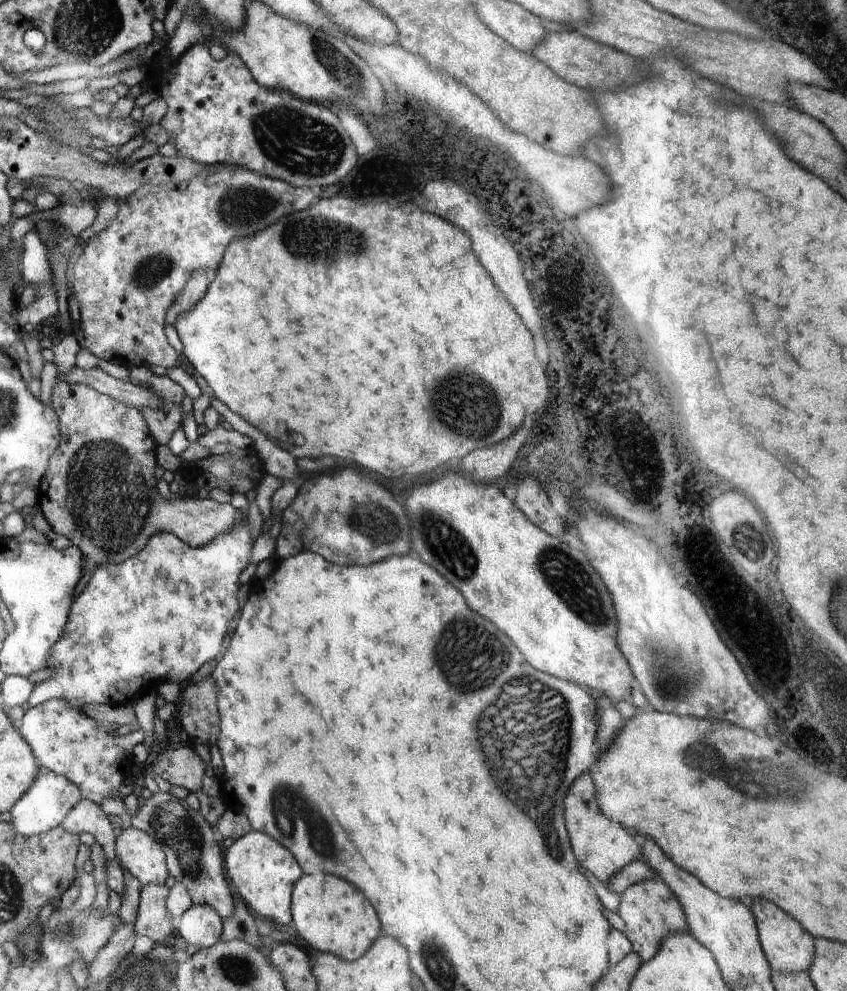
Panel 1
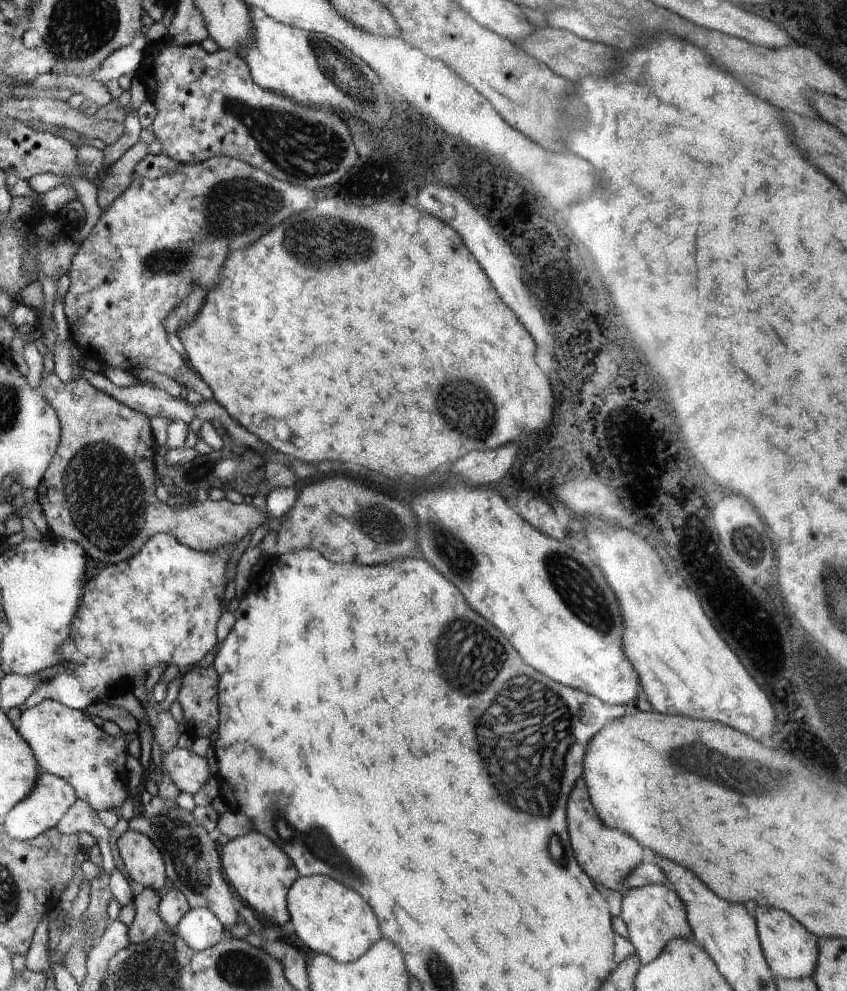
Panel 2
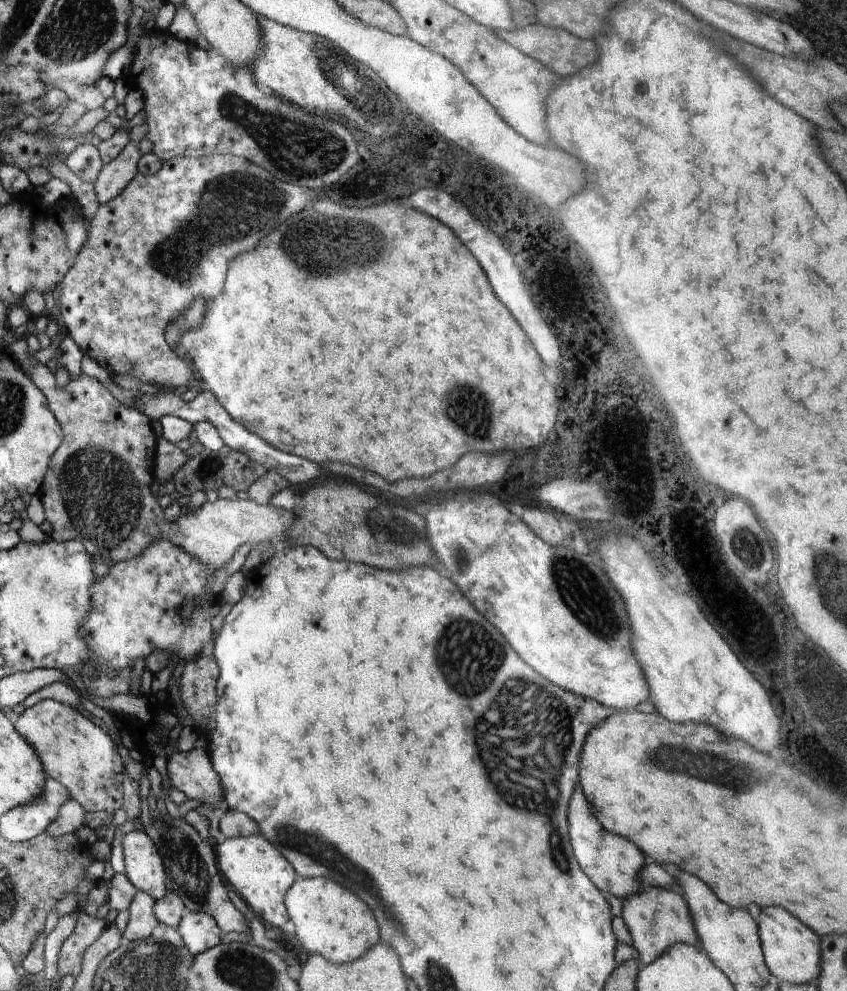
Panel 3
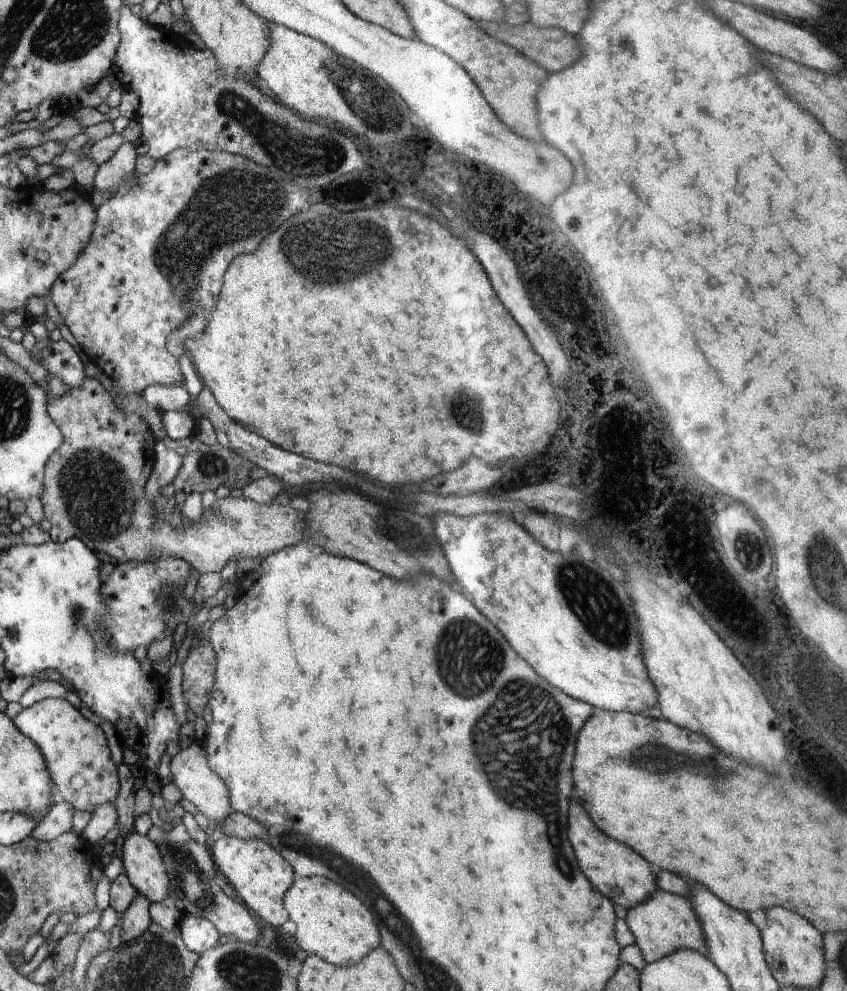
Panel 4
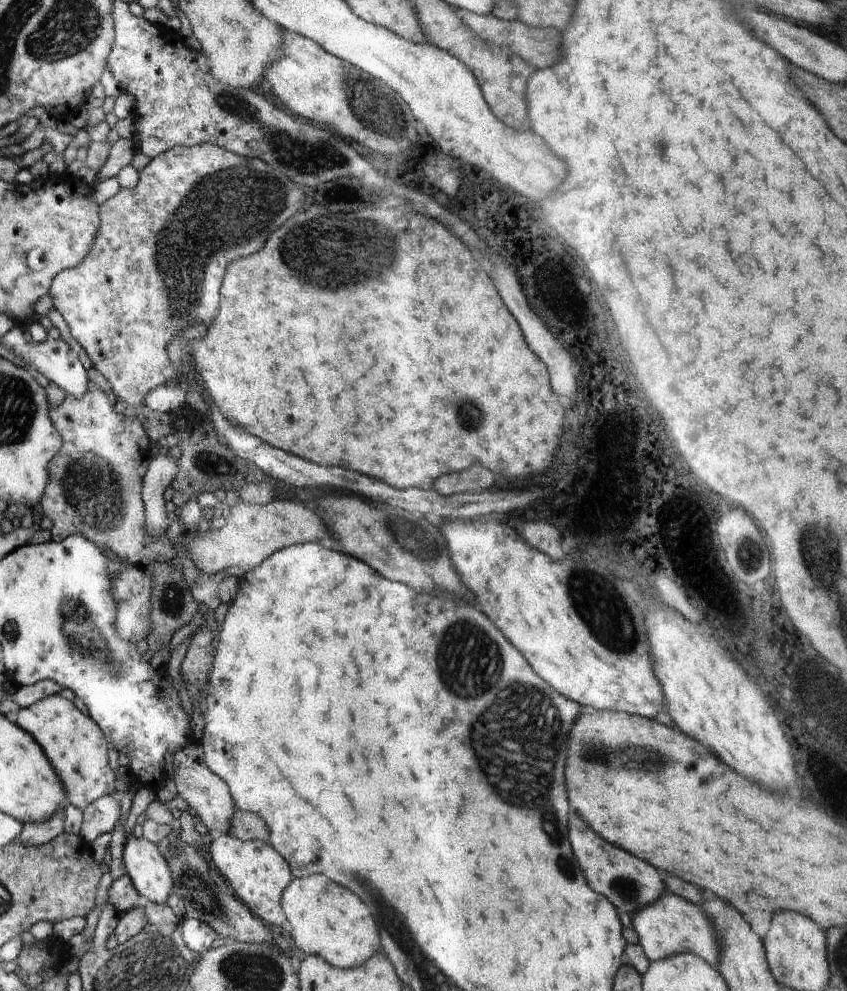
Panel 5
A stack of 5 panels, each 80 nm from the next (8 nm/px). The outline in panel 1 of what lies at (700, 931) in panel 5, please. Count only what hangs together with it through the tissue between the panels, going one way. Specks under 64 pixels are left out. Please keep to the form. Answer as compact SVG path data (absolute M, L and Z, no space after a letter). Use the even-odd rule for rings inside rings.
M650 878L629 886L620 897L617 914L624 920L626 938L631 942L634 951L643 962L654 958L661 940L668 933L677 933L687 928L686 917L677 896L657 878Z

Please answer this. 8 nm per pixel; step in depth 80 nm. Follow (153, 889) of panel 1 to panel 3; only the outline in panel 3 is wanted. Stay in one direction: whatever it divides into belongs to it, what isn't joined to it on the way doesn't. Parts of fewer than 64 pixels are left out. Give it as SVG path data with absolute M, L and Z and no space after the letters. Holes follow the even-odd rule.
M137 890L129 912L129 921L122 932L123 941L128 943L144 942L150 938L158 922L153 913L154 900L147 892Z

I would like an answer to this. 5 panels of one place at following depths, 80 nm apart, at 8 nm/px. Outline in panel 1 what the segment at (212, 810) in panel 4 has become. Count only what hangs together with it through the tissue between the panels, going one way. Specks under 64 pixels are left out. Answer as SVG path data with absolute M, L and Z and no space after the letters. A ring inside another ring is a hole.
M168 746L159 754L152 755L149 765L151 771L172 785L183 786L195 794L202 789L205 763L194 749Z

